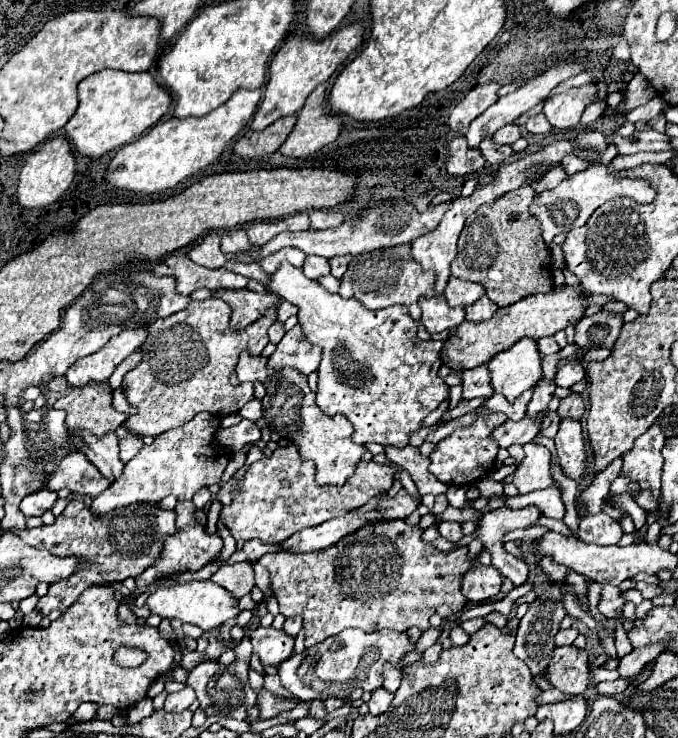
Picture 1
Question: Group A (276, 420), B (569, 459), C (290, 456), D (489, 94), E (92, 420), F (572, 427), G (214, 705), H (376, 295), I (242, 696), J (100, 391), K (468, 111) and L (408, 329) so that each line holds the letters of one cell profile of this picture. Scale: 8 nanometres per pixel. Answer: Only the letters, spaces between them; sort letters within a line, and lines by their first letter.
A
B F
C
D K
E J
G I
H
L

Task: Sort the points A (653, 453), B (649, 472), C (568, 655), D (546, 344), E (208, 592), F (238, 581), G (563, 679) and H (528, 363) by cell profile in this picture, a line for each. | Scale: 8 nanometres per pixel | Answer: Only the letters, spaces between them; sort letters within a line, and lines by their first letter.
A B
C G
D
E
F
H

